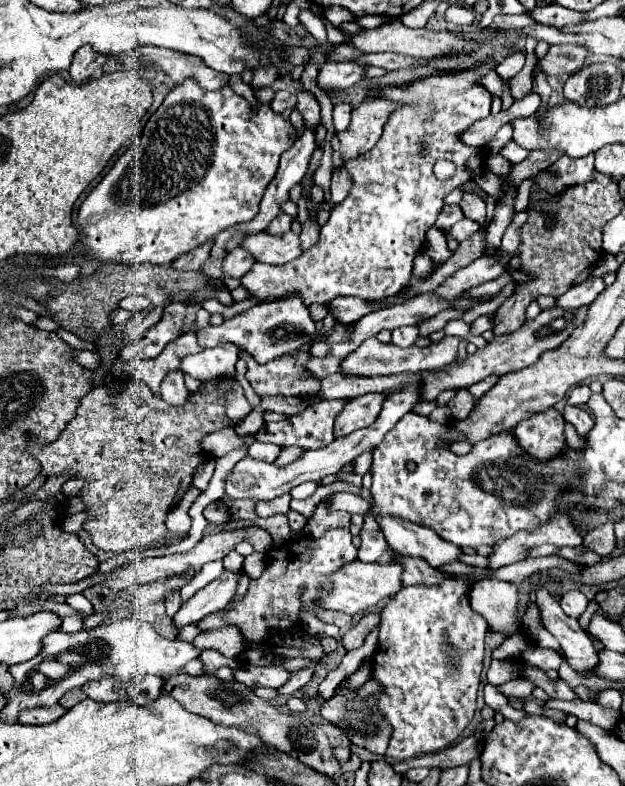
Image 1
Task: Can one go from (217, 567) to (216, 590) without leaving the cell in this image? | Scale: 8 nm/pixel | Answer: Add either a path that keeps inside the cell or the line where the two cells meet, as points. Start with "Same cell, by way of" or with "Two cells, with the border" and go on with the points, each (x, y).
Two cells, with the border (182, 604), (191, 599), (199, 589), (208, 585), (211, 581), (215, 581), (217, 577), (221, 577), (221, 573), (225, 569)

